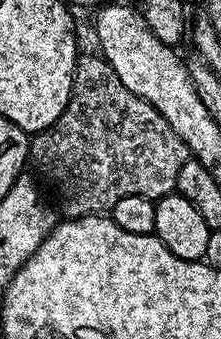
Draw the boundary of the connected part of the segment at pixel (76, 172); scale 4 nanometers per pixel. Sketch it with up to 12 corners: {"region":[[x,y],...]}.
{"region":[[104,59],[29,161],[66,218],[174,192],[191,160]]}

